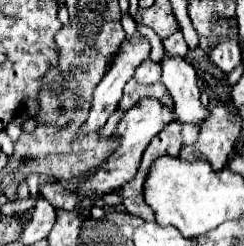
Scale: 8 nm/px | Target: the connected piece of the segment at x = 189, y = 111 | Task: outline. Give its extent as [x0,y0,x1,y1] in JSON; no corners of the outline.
[161,53,209,123]

